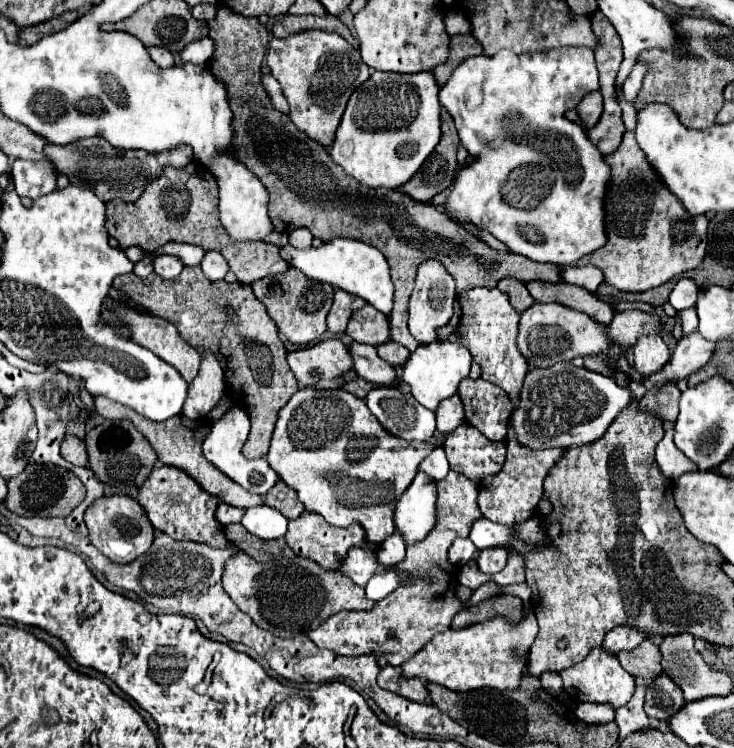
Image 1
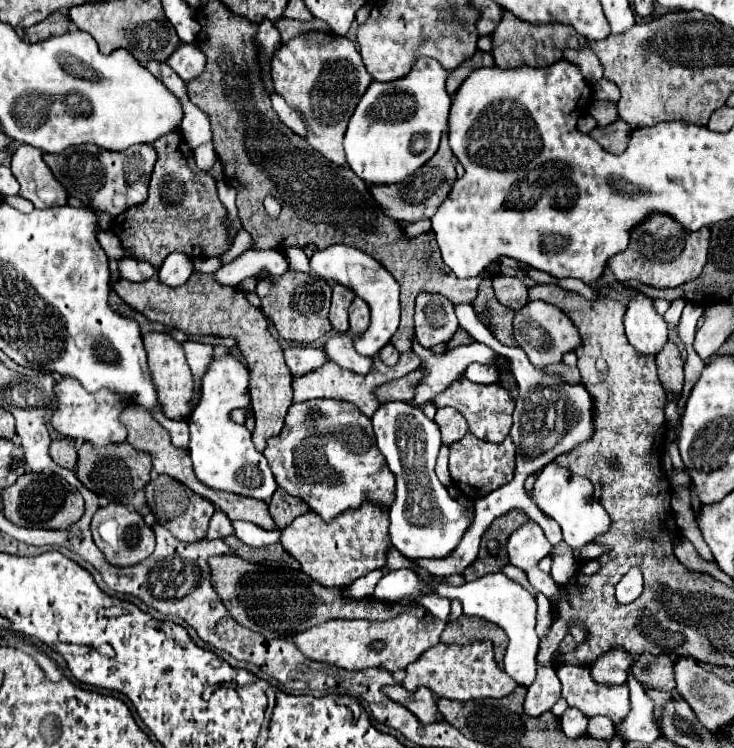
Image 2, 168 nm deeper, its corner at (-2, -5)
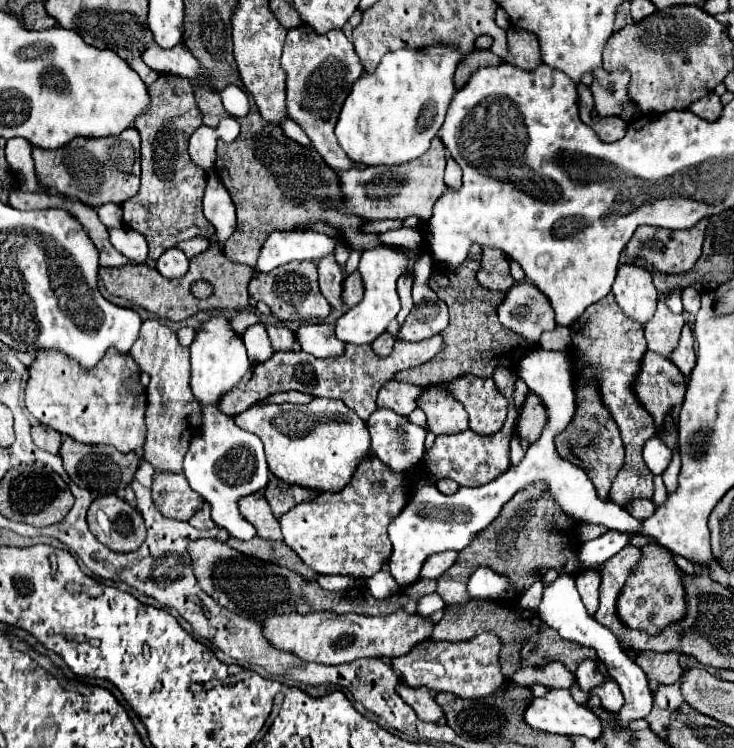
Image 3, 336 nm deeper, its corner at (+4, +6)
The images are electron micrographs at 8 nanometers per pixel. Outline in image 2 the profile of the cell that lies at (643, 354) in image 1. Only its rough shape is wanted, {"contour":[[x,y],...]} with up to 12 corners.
{"contour":[[637,295],[625,313],[625,333],[641,355],[667,343],[667,323],[651,299]]}

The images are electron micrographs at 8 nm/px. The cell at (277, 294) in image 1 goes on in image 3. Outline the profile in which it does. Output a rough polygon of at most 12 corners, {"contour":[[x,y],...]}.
{"contour":[[309,260],[255,272],[249,296],[281,322],[331,312]]}

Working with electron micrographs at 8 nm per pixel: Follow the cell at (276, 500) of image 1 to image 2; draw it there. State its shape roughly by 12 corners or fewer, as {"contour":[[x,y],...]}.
{"contour":[[281,487],[269,501],[269,513],[279,529],[309,507]]}

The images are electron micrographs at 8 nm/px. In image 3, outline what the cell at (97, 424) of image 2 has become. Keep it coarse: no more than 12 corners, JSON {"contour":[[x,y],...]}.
{"contour":[[37,350],[25,406],[81,444],[145,446],[131,354]]}

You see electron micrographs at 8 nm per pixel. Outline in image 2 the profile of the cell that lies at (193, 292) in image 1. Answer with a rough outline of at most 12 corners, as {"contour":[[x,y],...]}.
{"contour":[[195,271],[181,287],[119,279],[117,295],[187,337],[237,341],[257,419],[283,429],[293,375],[267,317],[237,287]]}

